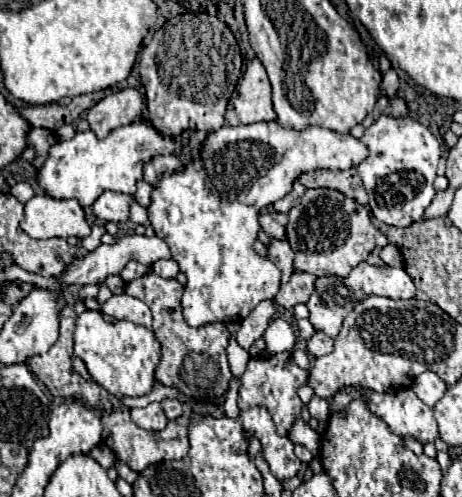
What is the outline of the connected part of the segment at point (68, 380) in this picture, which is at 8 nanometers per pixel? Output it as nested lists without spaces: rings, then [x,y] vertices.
[[[67,304],[61,312],[59,312],[59,322],[61,322],[61,328],[59,328],[59,340],[51,346],[49,352],[45,354],[39,354],[39,356],[31,356],[27,360],[31,372],[49,388],[49,392],[53,396],[61,396],[61,398],[73,398],[73,400],[81,400],[85,406],[89,408],[97,408],[97,410],[111,410],[111,396],[109,392],[105,392],[105,388],[93,384],[93,382],[87,382],[83,380],[75,368],[73,368],[73,328],[75,328],[75,320],[77,320],[77,314],[75,314],[75,306],[73,304]]]

